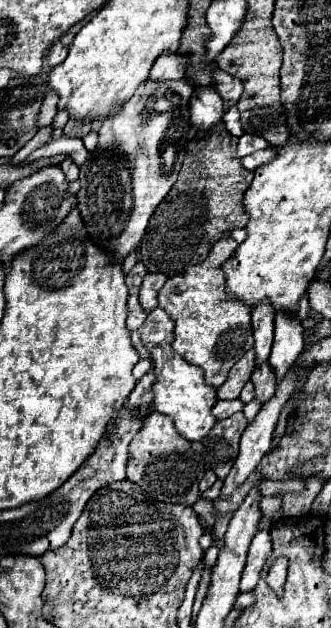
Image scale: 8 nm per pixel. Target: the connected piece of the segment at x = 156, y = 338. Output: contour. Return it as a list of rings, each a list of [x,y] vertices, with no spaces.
[[[155,307],[153,311],[149,311],[145,323],[137,331],[139,331],[139,337],[141,337],[143,345],[147,347],[147,351],[151,353],[151,359],[153,359],[153,373],[155,373],[155,383],[151,387],[153,409],[163,413],[163,415],[169,415],[173,419],[177,431],[185,439],[201,441],[209,433],[211,425],[217,421],[211,415],[211,407],[217,401],[215,389],[205,385],[201,369],[189,365],[185,359],[181,359],[177,353],[173,353],[173,349],[171,349],[173,319],[163,309]]]

